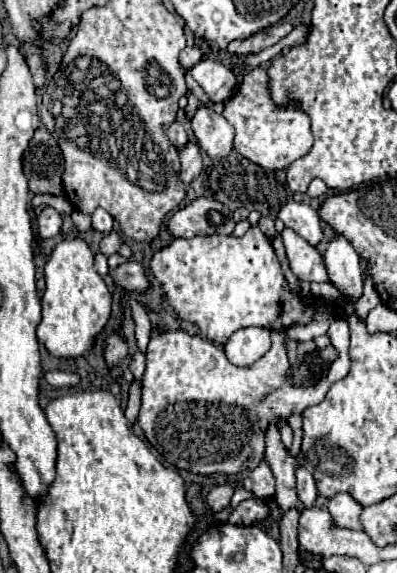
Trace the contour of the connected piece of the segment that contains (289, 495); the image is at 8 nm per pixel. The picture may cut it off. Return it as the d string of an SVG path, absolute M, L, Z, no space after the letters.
M269 427L265 443L267 443L265 459L277 481L277 505L281 509L301 507L295 493L295 459L283 449L277 427Z

